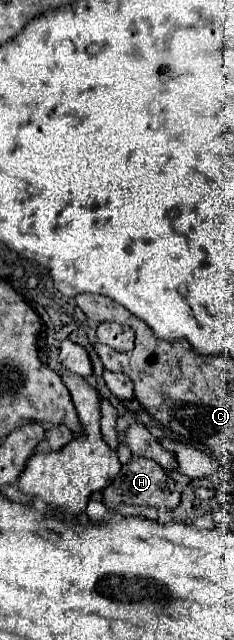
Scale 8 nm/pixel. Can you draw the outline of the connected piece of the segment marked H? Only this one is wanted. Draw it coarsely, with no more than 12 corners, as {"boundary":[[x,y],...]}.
{"boundary":[[132,456],[104,490],[116,508],[180,504],[176,482],[150,458]]}

